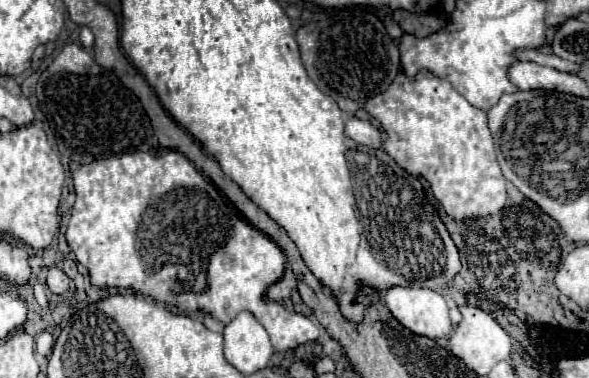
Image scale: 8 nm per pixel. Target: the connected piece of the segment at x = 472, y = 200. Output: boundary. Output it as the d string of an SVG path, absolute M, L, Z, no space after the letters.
M398 69L398 75L396 75L396 81L392 81L392 85L384 91L384 93L378 93L376 97L372 97L372 99L368 99L366 101L366 105L364 105L364 109L372 115L372 117L376 117L378 121L380 121L380 125L382 125L382 129L384 129L384 133L386 133L386 141L384 141L384 145L382 145L382 149L388 153L388 155L392 155L394 157L394 161L404 169L404 171L408 171L408 173L412 173L414 177L424 177L428 183L430 183L430 187L432 187L432 195L442 203L442 207L444 207L444 211L454 219L454 221L466 221L466 219L472 219L472 217L490 217L490 215L494 215L494 213L498 213L502 207L504 207L504 203L506 203L506 179L502 177L502 173L500 173L500 165L498 165L498 161L496 161L496 153L494 153L494 143L492 143L492 135L490 135L490 129L488 129L488 121L486 121L486 113L482 111L482 109L476 109L474 105L470 105L446 79L442 79L442 77L436 77L434 73L430 73L430 71L426 71L426 69L422 69L422 71L418 71L418 75L416 77L408 77L406 73L404 73L404 69Z

